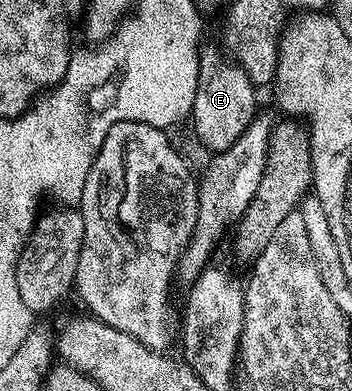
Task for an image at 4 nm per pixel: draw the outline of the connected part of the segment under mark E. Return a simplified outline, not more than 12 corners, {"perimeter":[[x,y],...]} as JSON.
{"perimeter":[[200,52],[189,125],[212,154],[257,116],[251,74],[226,52]]}

